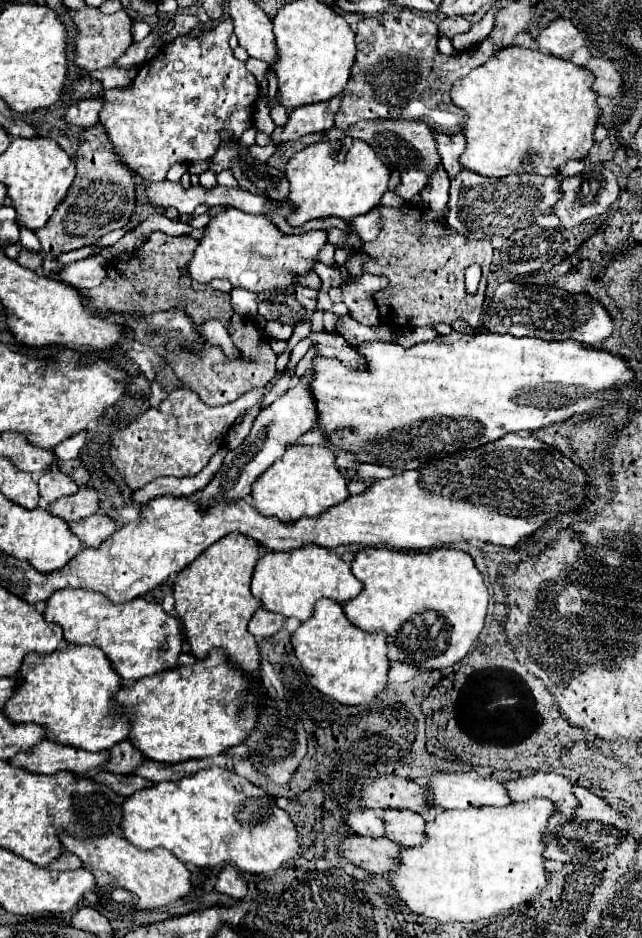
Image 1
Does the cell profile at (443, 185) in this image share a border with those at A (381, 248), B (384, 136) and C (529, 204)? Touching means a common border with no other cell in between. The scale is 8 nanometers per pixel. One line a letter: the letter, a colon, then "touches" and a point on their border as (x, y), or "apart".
A: touches (433, 210)
B: touches (435, 171)
C: touches (448, 195)

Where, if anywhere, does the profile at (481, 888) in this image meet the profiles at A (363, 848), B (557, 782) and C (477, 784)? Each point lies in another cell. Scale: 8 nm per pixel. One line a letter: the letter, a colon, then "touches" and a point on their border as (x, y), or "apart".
A: touches (399, 864)
B: touches (540, 797)
C: touches (474, 807)

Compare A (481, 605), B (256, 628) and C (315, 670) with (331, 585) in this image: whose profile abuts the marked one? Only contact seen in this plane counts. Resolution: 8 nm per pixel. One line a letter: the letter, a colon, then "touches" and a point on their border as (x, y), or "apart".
A: touches (359, 581)
B: touches (275, 612)
C: touches (317, 602)

